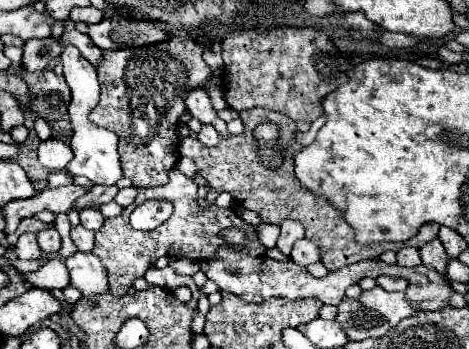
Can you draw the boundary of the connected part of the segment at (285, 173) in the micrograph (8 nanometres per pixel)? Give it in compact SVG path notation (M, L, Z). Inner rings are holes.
M250 109L250 111L242 111L240 119L244 123L244 133L242 135L230 135L230 137L220 137L220 145L208 149L204 143L200 143L198 139L192 137L184 137L180 141L180 153L194 159L198 173L208 181L208 185L216 191L216 193L230 193L236 201L242 203L244 209L256 211L260 215L260 219L264 223L272 223L272 225L282 225L284 219L294 219L300 221L306 229L306 239L314 241L320 249L320 261L324 263L324 267L328 271L336 271L344 265L352 265L358 263L362 259L378 259L384 251L398 251L404 245L408 247L422 247L426 241L436 239L438 235L438 225L434 223L426 223L416 237L412 237L406 243L370 243L370 245L360 245L354 239L354 231L352 227L340 217L340 211L336 211L332 205L328 205L322 197L316 197L308 191L304 191L294 175L294 161L292 155L298 153L298 149L302 147L296 139L294 145L288 145L288 141L298 133L296 123L286 117L280 115L276 111L268 111L268 109ZM272 121L276 125L280 125L280 135L282 135L282 143L288 145L288 153L286 153L286 161L280 169L276 171L268 171L262 167L262 163L258 161L256 155L256 141L252 137L252 129L258 123L266 123Z

